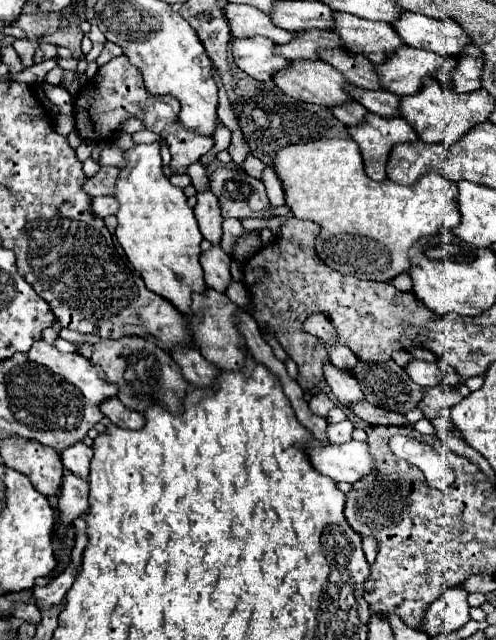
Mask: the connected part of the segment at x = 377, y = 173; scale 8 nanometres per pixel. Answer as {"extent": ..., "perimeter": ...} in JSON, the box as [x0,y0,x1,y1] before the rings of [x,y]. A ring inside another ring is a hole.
{"extent":[348,114,416,180],"perimeter":[[[366,114],[364,122],[348,126],[352,140],[360,146],[364,170],[372,180],[386,178],[386,158],[394,144],[414,142],[416,132],[402,118],[378,118],[378,114]]]}

